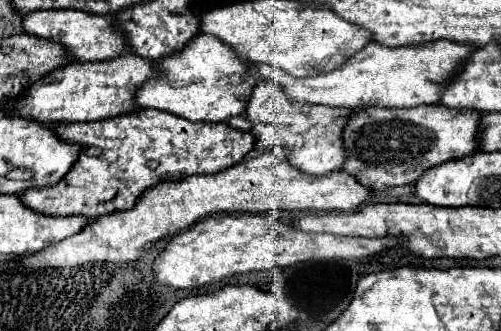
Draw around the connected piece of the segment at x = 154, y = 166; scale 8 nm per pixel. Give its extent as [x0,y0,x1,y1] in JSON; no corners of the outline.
[20,109,252,217]

